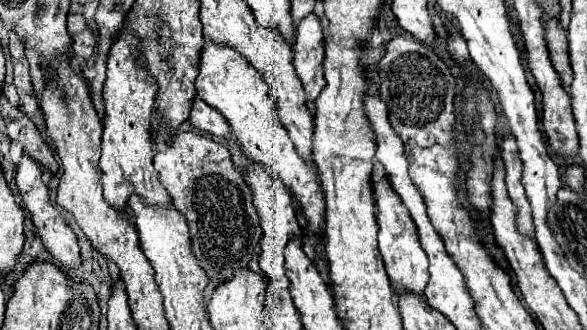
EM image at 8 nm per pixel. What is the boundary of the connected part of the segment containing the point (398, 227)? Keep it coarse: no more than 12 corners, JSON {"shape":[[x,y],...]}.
{"shape":[[389,176],[373,182],[393,290],[423,294],[429,258]]}

